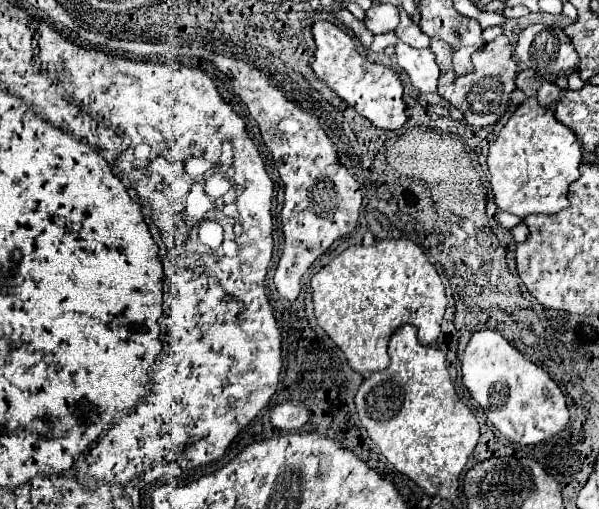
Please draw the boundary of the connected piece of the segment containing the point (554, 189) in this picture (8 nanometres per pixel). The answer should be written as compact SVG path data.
M528 98L522 102L516 112L510 116L506 126L500 130L498 138L490 146L488 152L488 170L490 170L490 186L494 194L494 202L500 210L526 218L528 214L556 214L568 208L568 186L580 178L578 166L582 162L582 148L576 134L556 120L552 110L538 106L536 98Z

